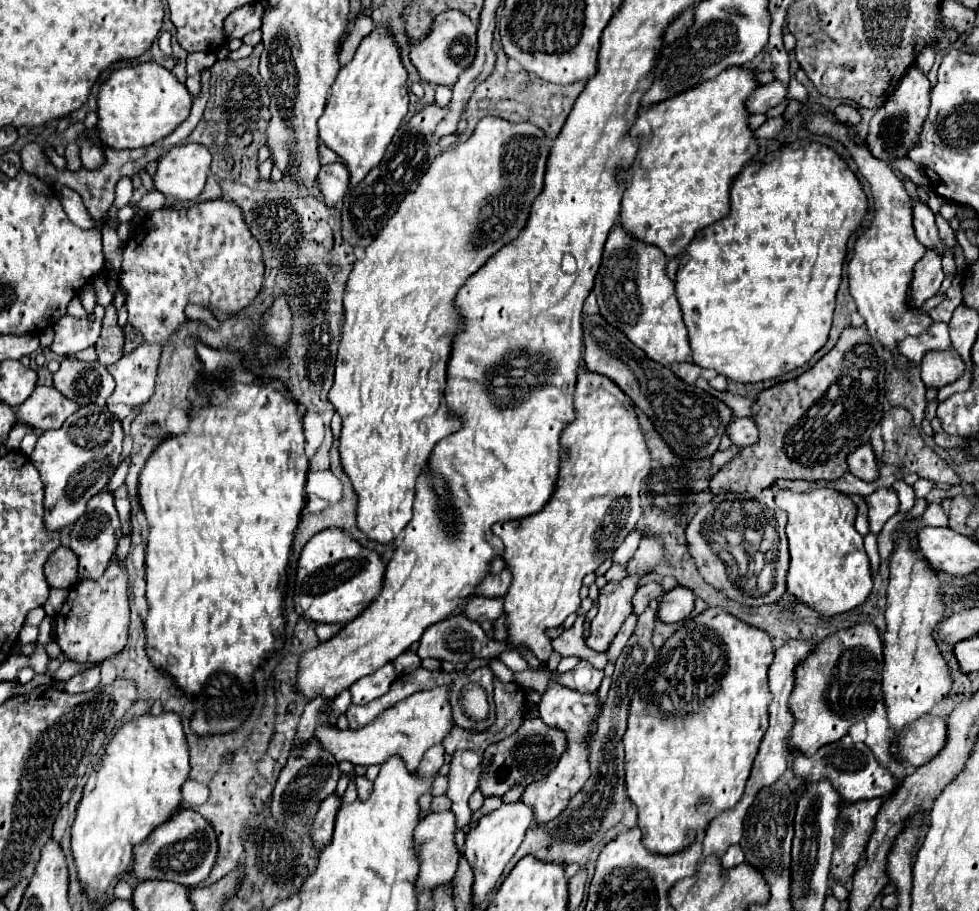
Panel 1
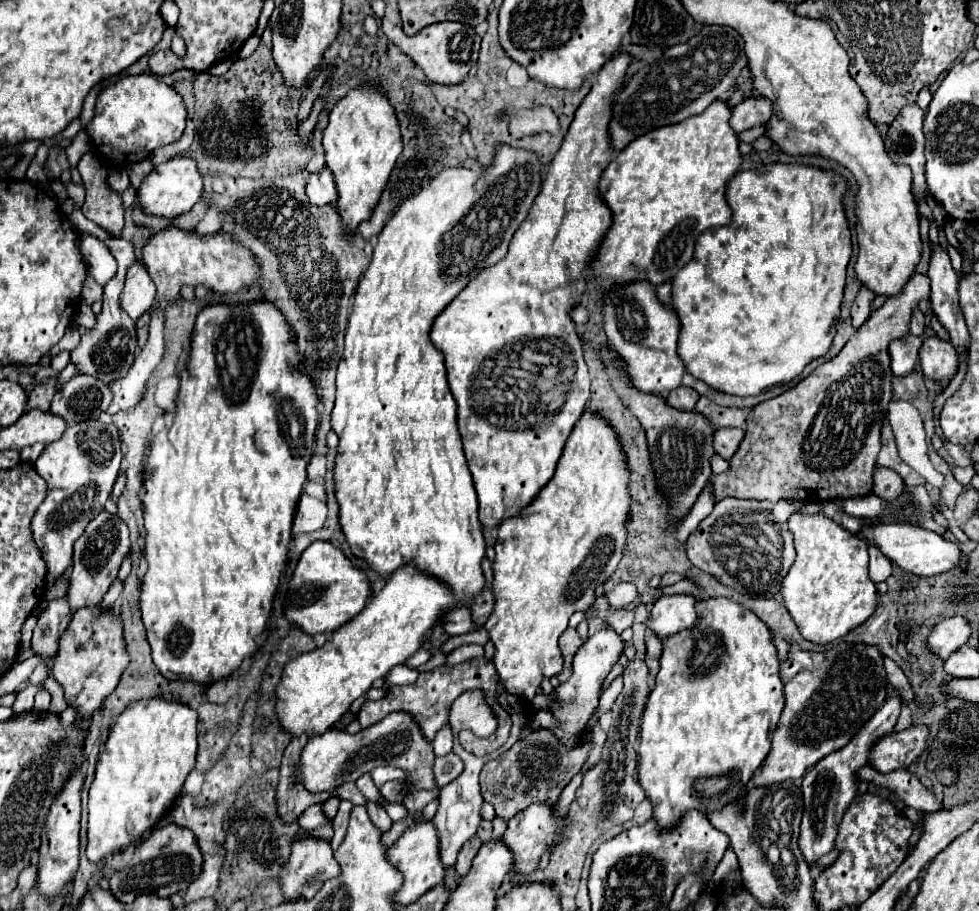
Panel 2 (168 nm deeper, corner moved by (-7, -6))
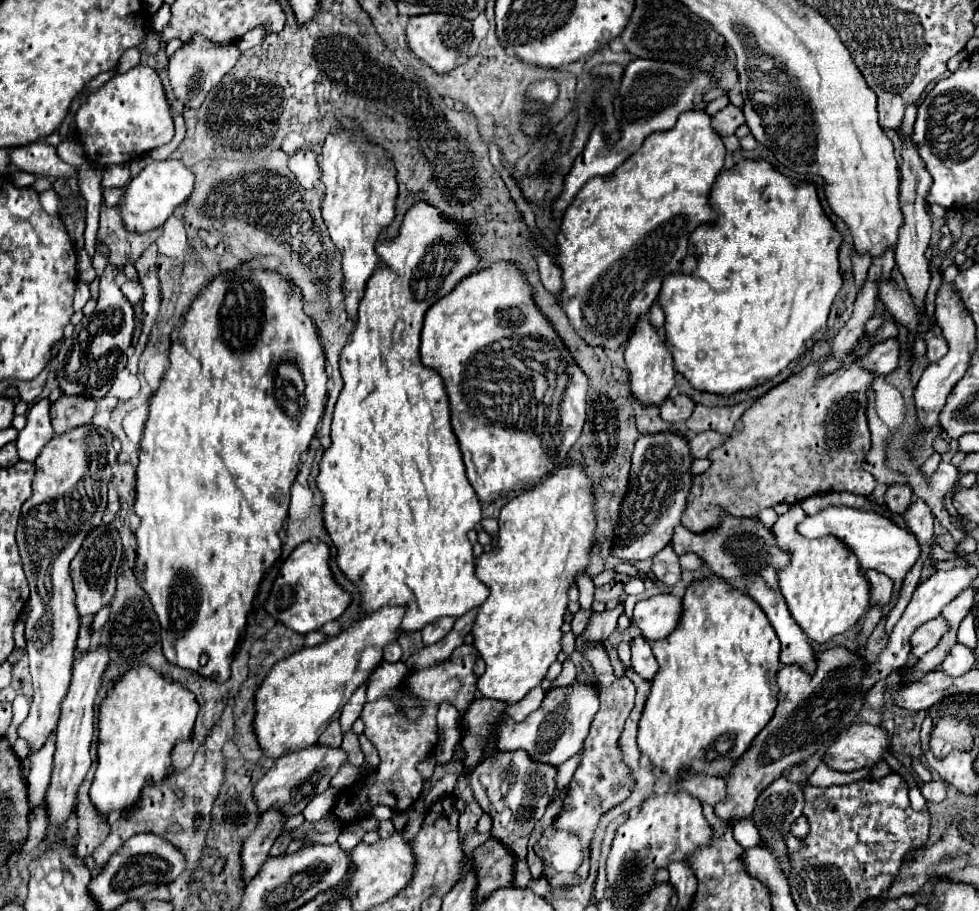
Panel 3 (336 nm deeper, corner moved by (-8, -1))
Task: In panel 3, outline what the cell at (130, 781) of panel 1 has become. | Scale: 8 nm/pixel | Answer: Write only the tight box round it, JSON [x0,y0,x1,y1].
[90,665,198,815]

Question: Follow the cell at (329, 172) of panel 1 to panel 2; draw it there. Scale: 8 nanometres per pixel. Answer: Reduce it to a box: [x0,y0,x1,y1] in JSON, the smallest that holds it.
[307,168,339,206]

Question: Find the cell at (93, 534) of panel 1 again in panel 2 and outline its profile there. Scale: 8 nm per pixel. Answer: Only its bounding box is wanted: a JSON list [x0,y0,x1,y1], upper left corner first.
[67,510,129,612]

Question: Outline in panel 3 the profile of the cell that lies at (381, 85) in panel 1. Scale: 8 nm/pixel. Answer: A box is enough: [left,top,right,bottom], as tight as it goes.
[318,129,396,297]

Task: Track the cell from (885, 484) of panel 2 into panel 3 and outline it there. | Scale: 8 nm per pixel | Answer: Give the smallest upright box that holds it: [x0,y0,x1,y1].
[886,485,912,515]

